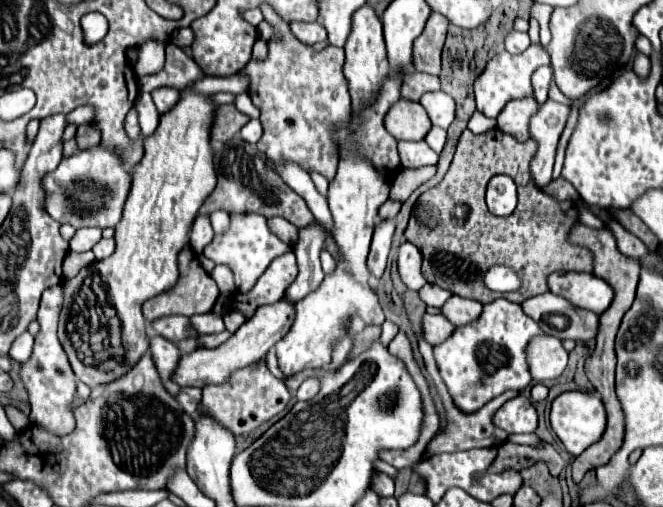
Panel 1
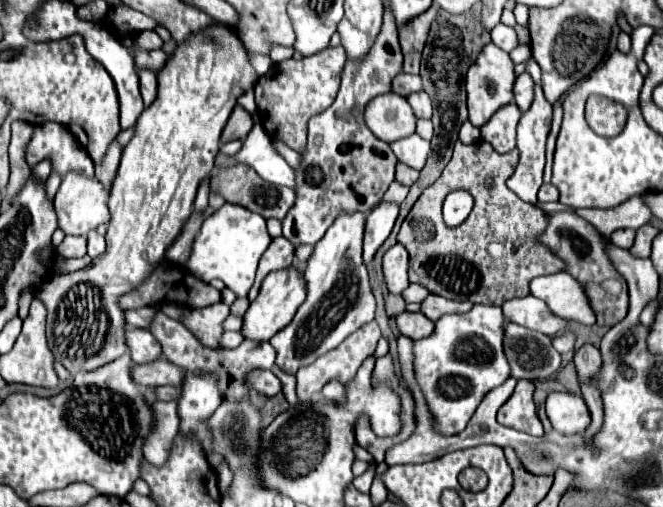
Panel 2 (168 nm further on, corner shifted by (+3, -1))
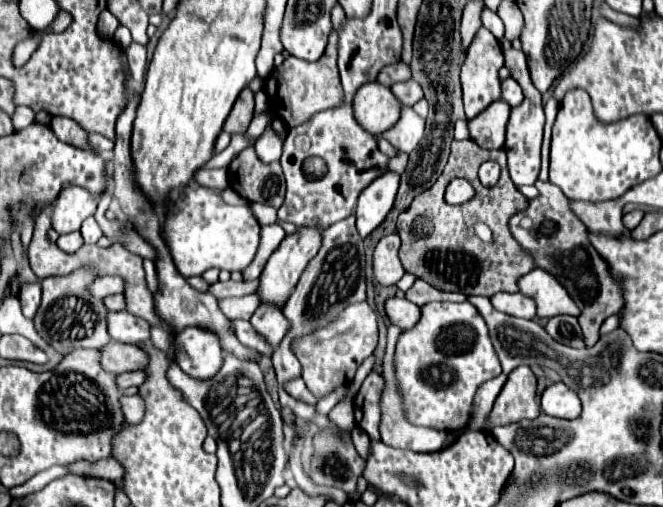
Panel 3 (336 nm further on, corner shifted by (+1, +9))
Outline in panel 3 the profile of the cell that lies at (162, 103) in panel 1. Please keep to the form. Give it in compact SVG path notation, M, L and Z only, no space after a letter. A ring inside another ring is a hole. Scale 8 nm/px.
M131 43L123 53L125 53L127 63L129 63L129 71L131 71L131 77L133 77L133 87L143 89L145 73L147 73L147 49L139 43Z

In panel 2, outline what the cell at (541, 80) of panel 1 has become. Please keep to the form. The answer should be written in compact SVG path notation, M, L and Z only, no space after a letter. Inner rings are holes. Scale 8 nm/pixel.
M521 73L517 77L517 83L513 85L513 95L515 103L521 111L527 111L533 103L533 79L527 73Z

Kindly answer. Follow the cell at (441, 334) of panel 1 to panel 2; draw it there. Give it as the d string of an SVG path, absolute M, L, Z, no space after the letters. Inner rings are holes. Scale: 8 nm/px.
M403 311L395 317L395 323L397 323L397 329L401 335L409 337L409 339L423 339L423 337L429 337L435 329L433 321L429 321L423 313L409 313L409 311Z

